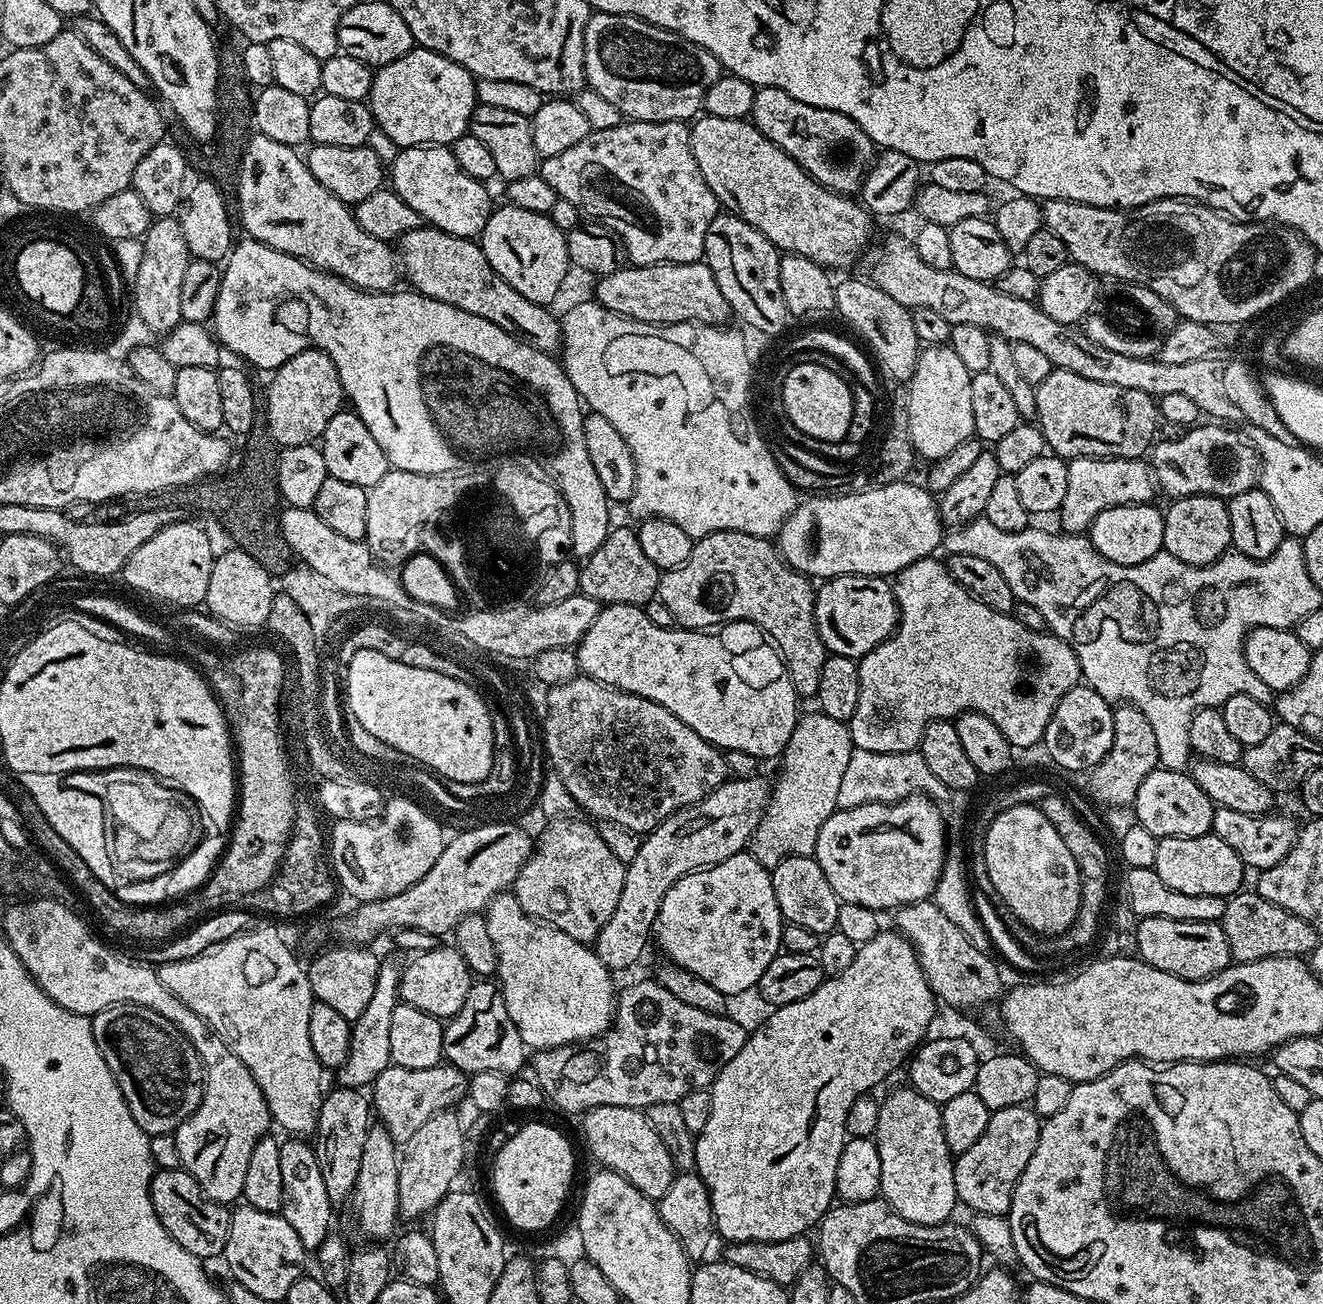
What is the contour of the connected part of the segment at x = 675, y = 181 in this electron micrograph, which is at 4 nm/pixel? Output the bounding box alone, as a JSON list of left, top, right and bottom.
[538,119,722,265]

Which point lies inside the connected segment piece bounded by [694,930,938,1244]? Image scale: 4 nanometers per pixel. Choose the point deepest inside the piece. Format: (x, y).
(768, 1155)

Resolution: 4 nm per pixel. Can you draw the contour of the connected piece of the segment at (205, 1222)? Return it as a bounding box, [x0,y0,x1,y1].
[150,1167,232,1262]

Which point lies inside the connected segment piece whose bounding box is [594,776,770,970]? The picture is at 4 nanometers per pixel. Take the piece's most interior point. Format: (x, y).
(699, 836)

